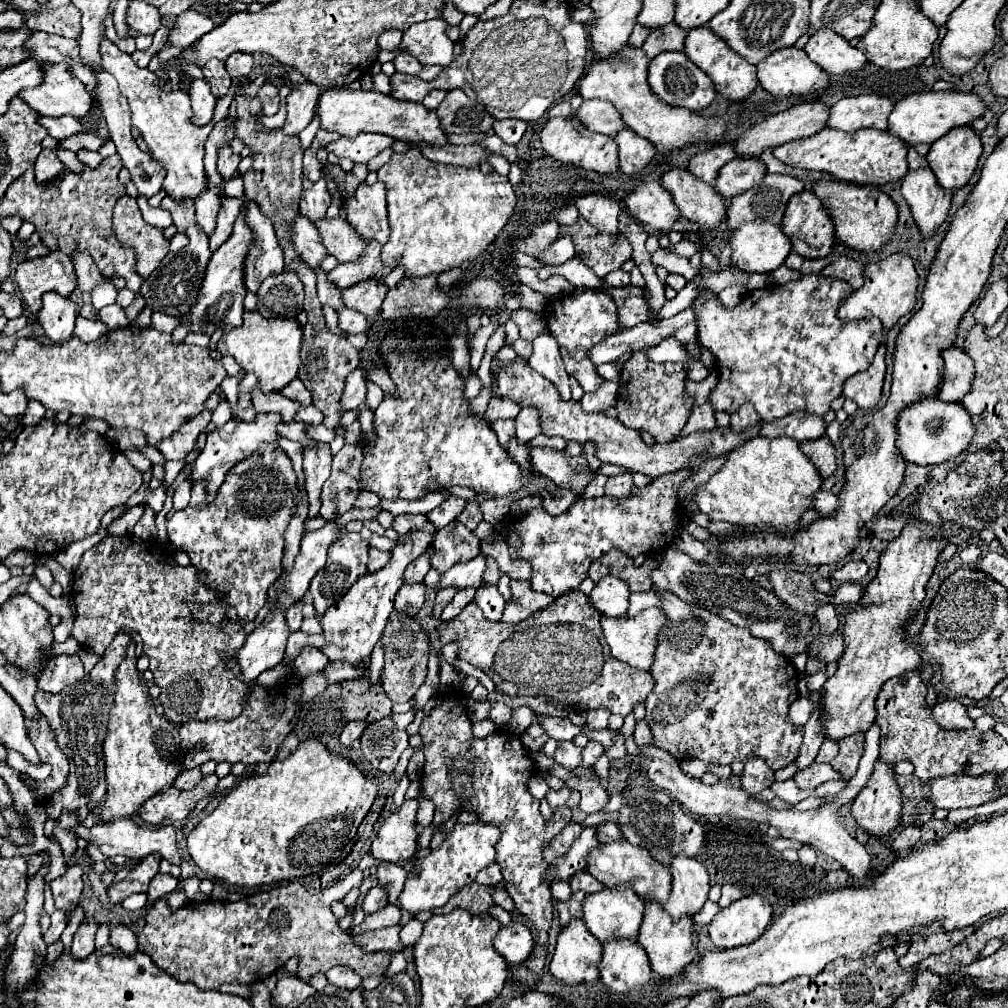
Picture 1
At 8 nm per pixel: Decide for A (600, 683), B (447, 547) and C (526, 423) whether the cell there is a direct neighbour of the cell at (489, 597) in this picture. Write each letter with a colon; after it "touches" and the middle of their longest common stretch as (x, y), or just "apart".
A: touches (483, 613)
B: apart
C: apart

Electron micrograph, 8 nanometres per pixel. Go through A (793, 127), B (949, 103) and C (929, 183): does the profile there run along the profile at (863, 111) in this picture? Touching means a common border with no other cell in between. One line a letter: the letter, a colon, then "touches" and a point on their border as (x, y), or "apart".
A: touches (827, 117)
B: touches (889, 115)
C: apart

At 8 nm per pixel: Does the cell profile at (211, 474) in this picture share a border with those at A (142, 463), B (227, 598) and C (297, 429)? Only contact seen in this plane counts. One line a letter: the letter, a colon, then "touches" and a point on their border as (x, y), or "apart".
A: apart
B: touches (233, 466)
C: touches (278, 427)

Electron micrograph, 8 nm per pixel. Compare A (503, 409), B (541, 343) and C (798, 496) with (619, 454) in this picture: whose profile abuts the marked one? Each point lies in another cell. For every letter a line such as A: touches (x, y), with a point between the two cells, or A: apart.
A: touches (509, 399)
B: touches (547, 380)
C: touches (741, 444)

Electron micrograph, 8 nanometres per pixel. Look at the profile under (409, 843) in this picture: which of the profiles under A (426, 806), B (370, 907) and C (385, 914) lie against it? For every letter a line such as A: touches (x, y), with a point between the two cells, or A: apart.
A: touches (416, 816)
B: apart
C: apart

